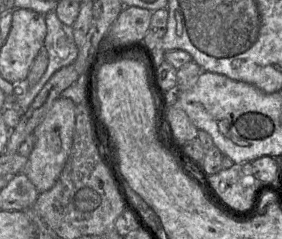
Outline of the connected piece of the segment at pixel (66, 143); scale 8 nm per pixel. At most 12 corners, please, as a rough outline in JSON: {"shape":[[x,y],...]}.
{"shape":[[60,96],[33,131],[22,173],[39,194],[69,156],[76,104]]}

